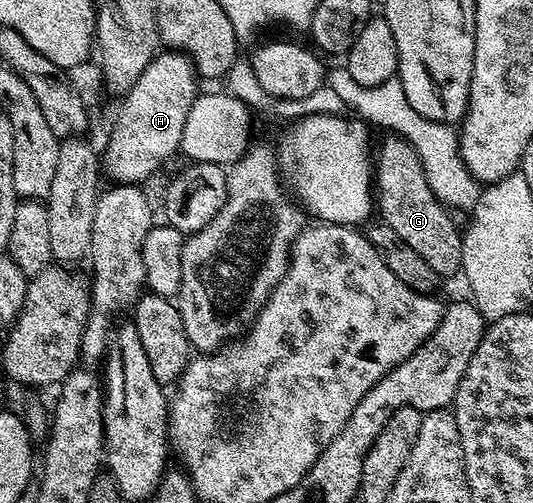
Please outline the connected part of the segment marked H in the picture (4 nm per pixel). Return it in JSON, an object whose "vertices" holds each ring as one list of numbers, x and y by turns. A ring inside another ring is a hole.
{"vertices":[[161,52,143,68,143,76,124,94,109,143,103,150,103,170,117,184,145,184,145,181,181,149,183,124,187,124,187,112,199,93,198,75,192,62,184,54]]}

